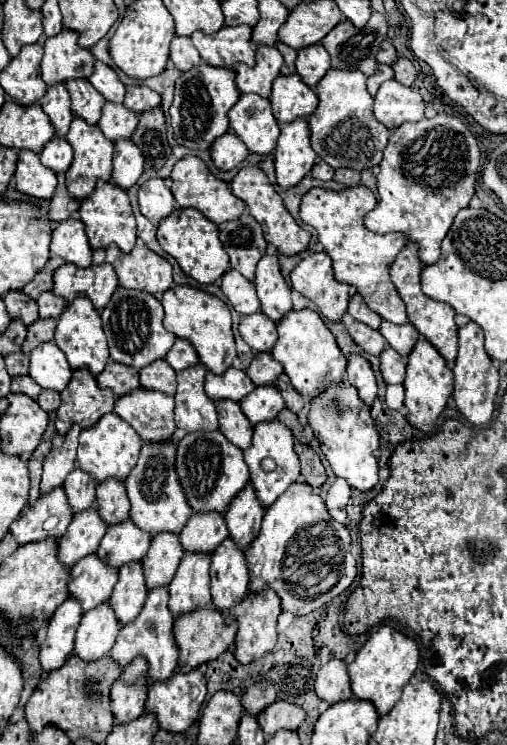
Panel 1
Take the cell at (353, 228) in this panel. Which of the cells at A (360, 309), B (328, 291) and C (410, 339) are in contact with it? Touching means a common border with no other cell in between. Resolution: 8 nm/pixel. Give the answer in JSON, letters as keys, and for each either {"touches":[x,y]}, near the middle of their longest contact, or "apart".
{"A":{"touches":[367,304]},"B":{"touches":[333,272]},"C":{"touches":[393,322]}}

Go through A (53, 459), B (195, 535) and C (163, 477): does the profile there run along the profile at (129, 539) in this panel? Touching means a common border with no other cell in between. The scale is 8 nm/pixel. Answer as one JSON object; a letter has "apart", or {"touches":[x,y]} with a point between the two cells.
{"A":"apart","B":"apart","C":{"touches":[139,528]}}

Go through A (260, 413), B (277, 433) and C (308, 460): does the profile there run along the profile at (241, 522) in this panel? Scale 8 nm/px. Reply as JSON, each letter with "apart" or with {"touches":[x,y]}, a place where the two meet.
{"A":"apart","B":{"touches":[256,496]},"C":"apart"}

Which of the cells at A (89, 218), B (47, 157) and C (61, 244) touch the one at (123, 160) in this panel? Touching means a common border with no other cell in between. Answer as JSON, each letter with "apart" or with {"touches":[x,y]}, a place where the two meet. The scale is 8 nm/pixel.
{"A":{"touches":[118,186]},"B":"apart","C":"apart"}

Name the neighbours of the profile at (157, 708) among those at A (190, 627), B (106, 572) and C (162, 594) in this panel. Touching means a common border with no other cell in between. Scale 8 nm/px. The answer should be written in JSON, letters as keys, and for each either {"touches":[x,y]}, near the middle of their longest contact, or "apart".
{"A":{"touches":[186,672]},"B":"apart","C":{"touches":[163,680]}}

